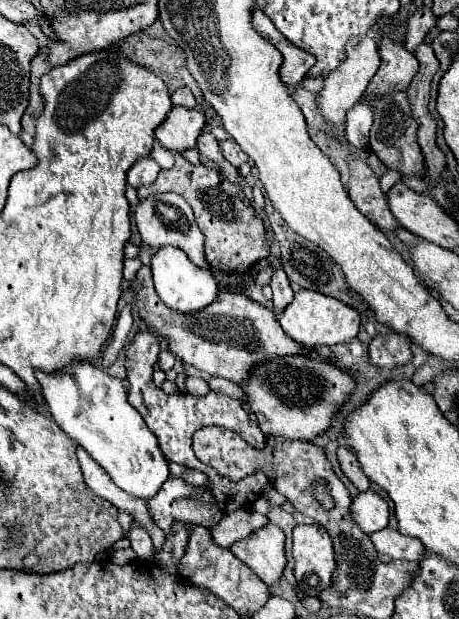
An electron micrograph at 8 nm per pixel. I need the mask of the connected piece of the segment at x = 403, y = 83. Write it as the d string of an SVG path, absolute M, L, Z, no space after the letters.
M383 33L379 41L381 67L367 87L367 95L391 93L395 89L407 89L415 77L419 63L413 53L405 49L403 41L393 39L389 33Z

